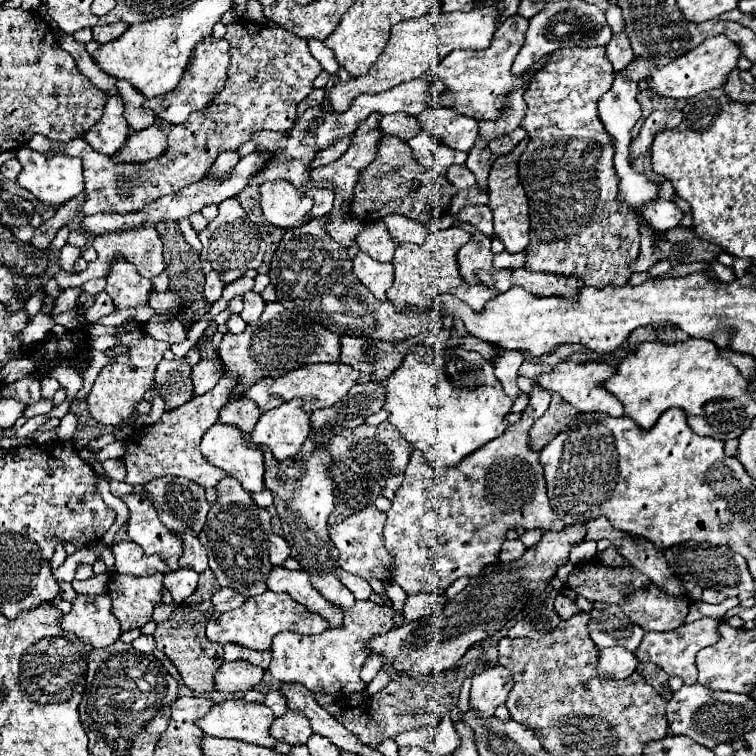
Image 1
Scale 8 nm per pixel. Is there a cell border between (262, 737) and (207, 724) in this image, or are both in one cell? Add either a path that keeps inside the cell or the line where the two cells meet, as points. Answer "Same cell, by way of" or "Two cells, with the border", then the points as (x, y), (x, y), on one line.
Same cell, by way of (237, 730)

